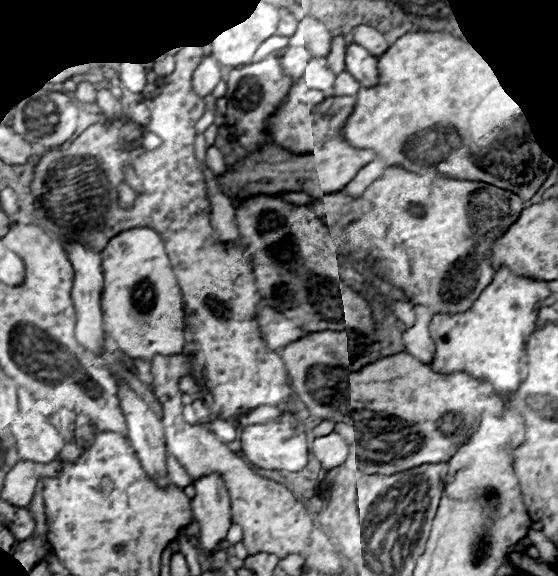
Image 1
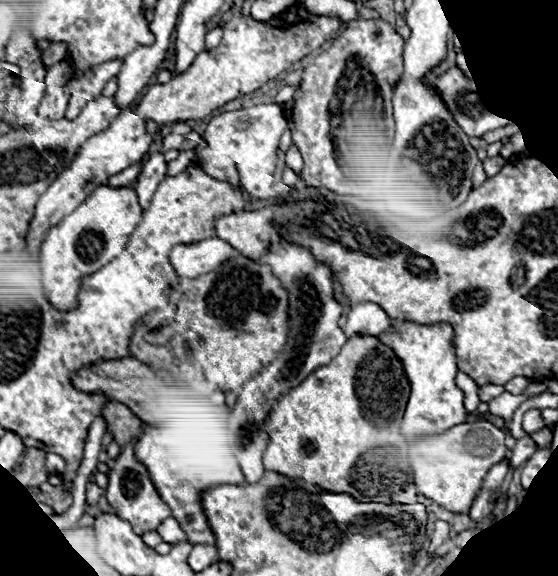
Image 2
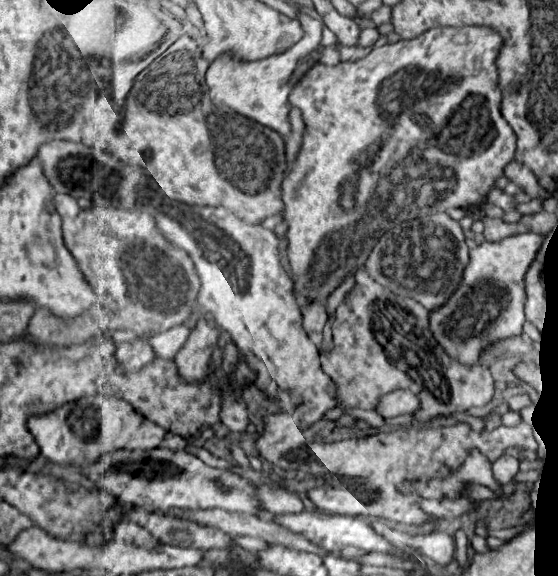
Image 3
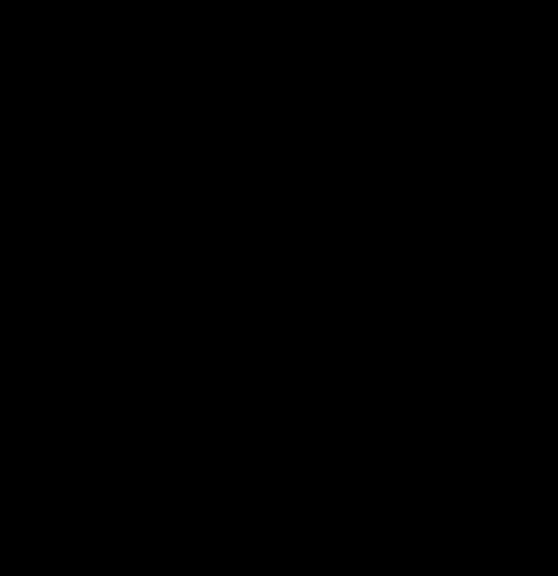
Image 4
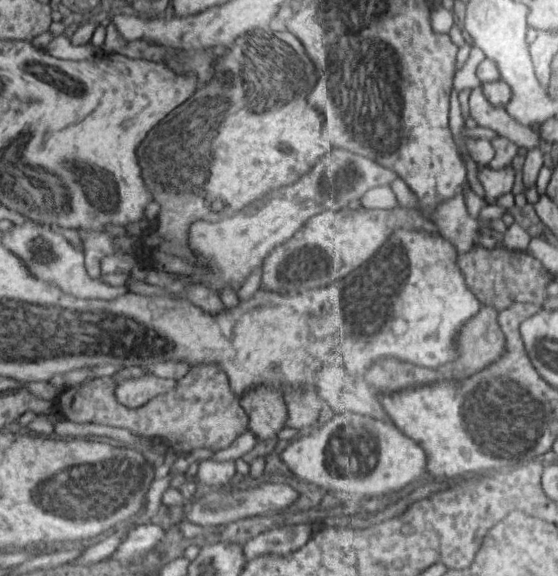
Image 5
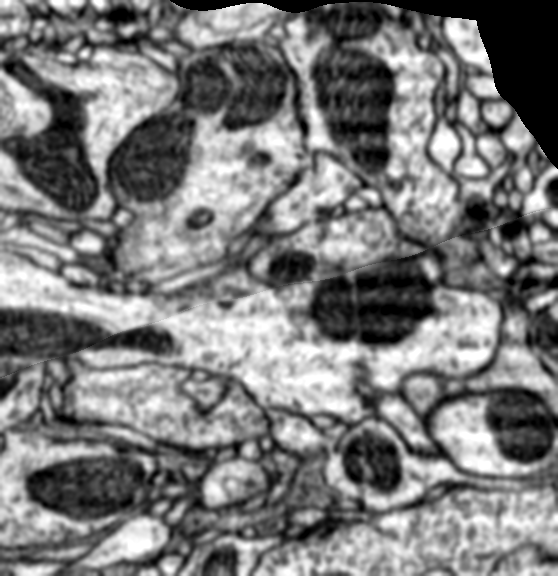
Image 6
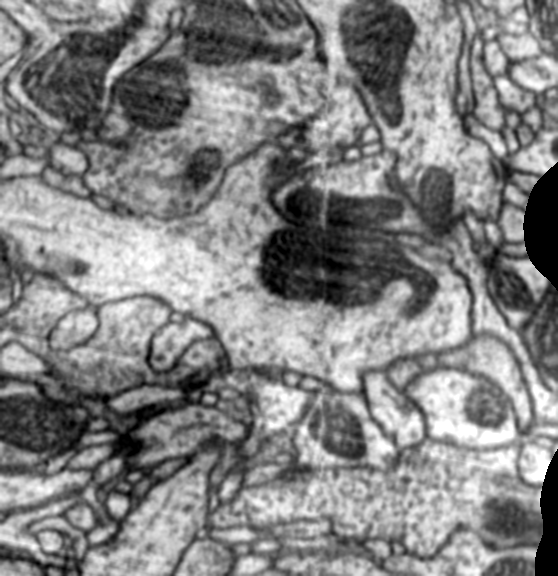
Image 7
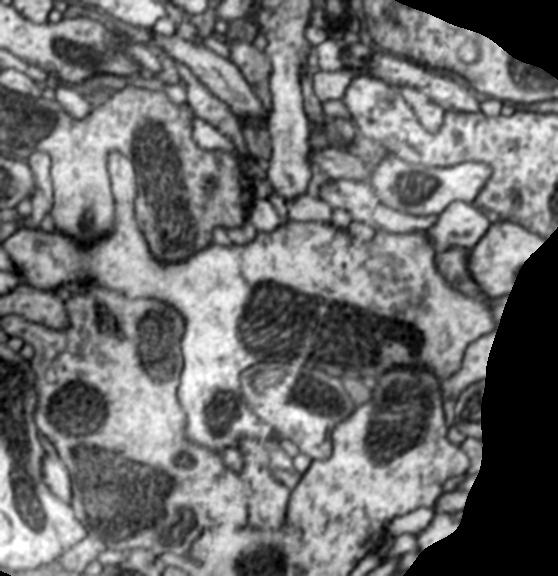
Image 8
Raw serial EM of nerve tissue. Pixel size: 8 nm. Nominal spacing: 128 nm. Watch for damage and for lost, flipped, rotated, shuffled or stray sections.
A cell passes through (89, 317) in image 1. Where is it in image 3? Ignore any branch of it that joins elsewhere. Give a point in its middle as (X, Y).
(171, 480)

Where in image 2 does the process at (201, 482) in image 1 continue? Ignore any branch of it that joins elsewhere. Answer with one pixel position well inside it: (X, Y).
(197, 12)

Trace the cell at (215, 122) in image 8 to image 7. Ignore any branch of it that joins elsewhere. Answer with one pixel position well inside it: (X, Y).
(54, 466)

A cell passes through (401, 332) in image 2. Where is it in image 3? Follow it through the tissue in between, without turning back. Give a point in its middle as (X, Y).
(260, 91)

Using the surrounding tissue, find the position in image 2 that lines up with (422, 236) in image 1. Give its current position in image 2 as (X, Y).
(327, 428)

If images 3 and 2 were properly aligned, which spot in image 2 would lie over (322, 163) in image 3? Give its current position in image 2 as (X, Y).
(439, 319)

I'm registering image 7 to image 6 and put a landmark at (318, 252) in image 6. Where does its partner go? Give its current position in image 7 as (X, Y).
(328, 195)

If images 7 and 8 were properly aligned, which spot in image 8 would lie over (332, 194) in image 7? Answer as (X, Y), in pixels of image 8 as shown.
(288, 402)

